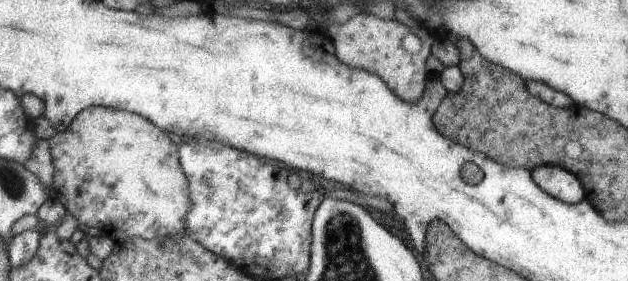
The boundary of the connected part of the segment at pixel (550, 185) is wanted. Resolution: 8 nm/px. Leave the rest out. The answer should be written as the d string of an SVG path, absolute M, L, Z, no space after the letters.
M541 165L536 166L531 171L534 183L542 188L548 195L555 197L558 201L563 201L568 205L580 203L584 197L584 188L577 176L572 175L565 169Z

